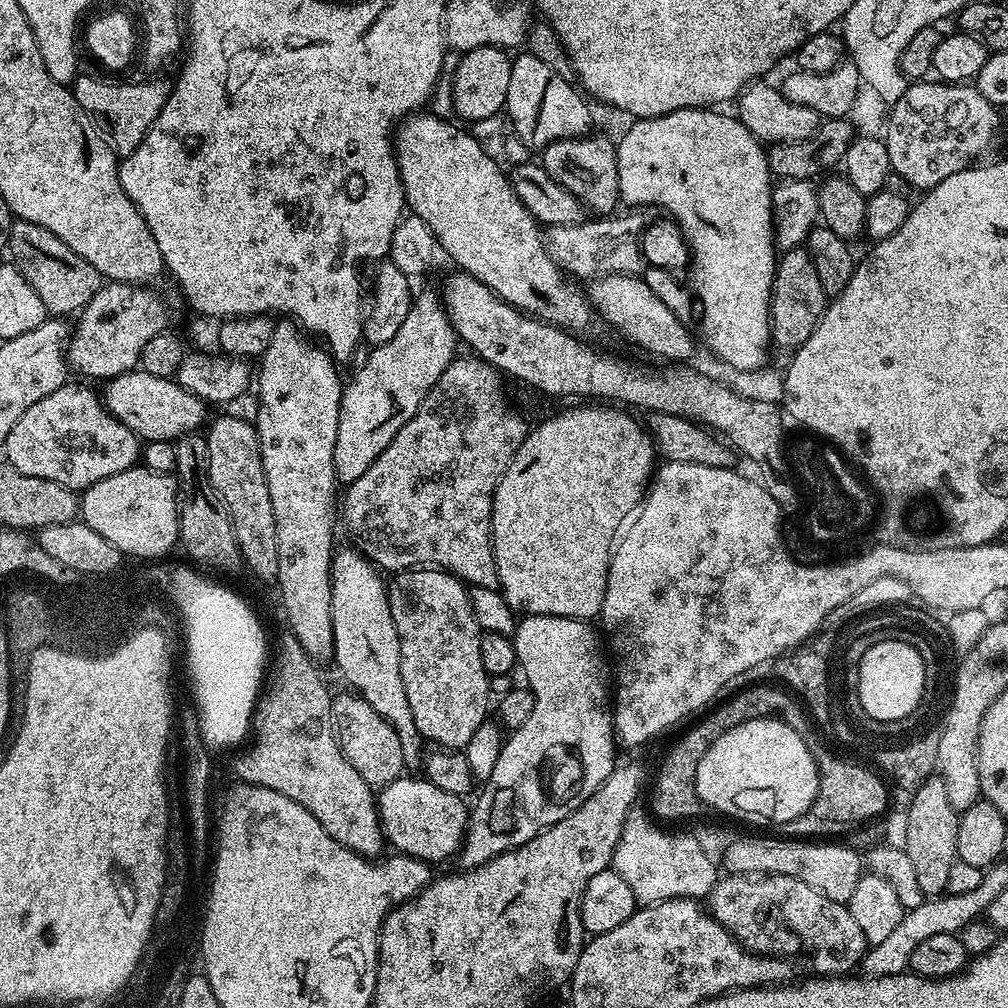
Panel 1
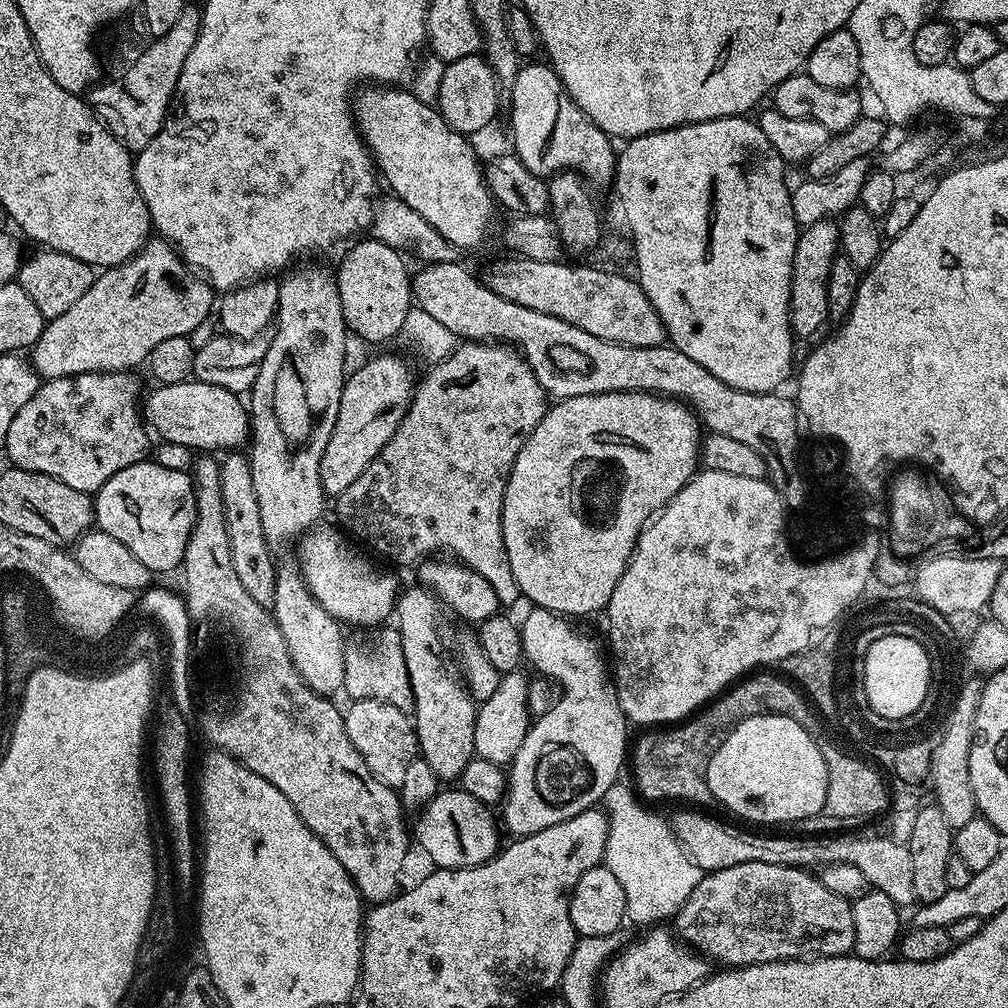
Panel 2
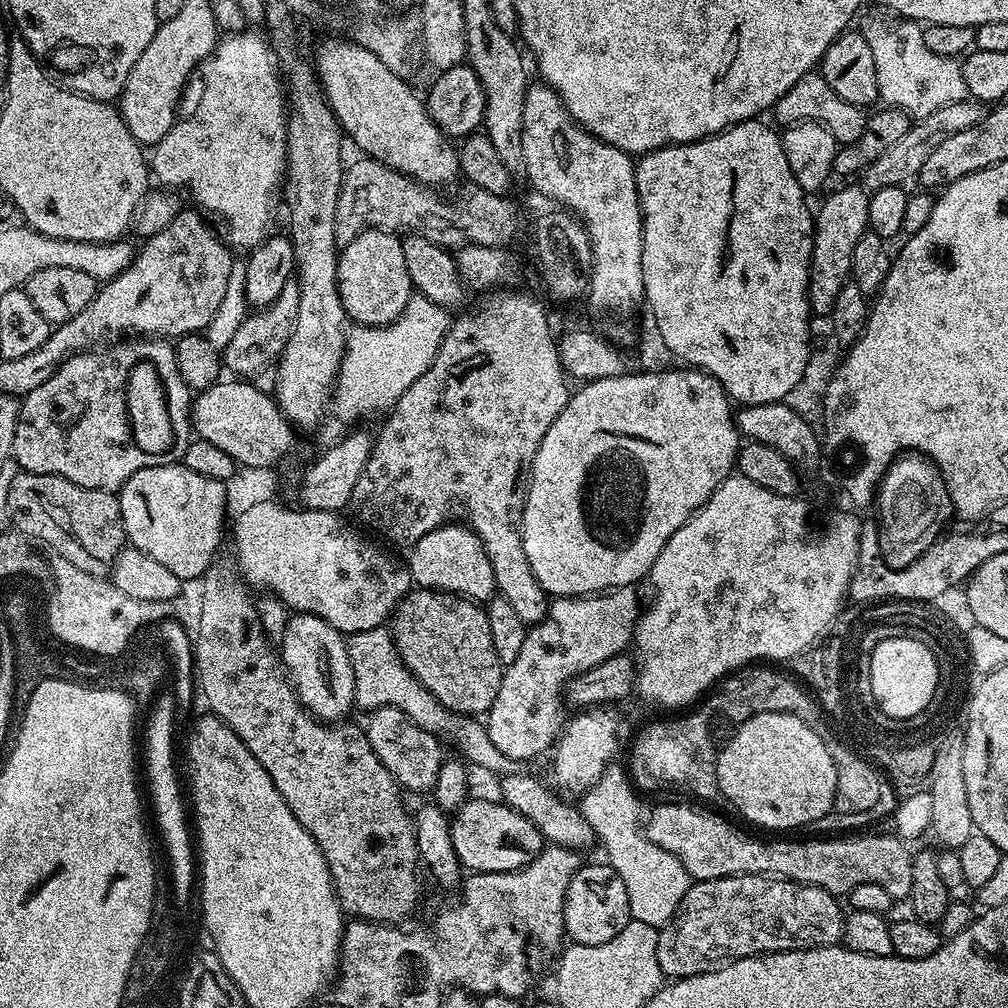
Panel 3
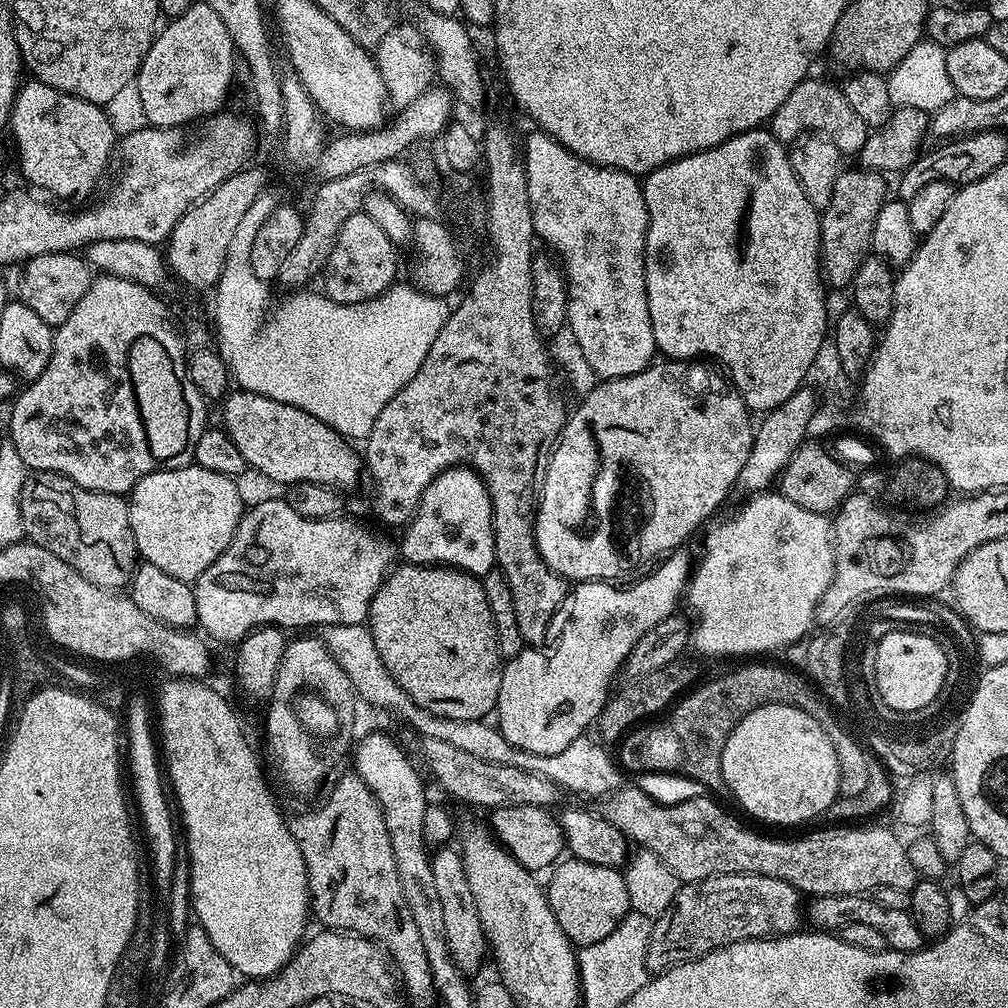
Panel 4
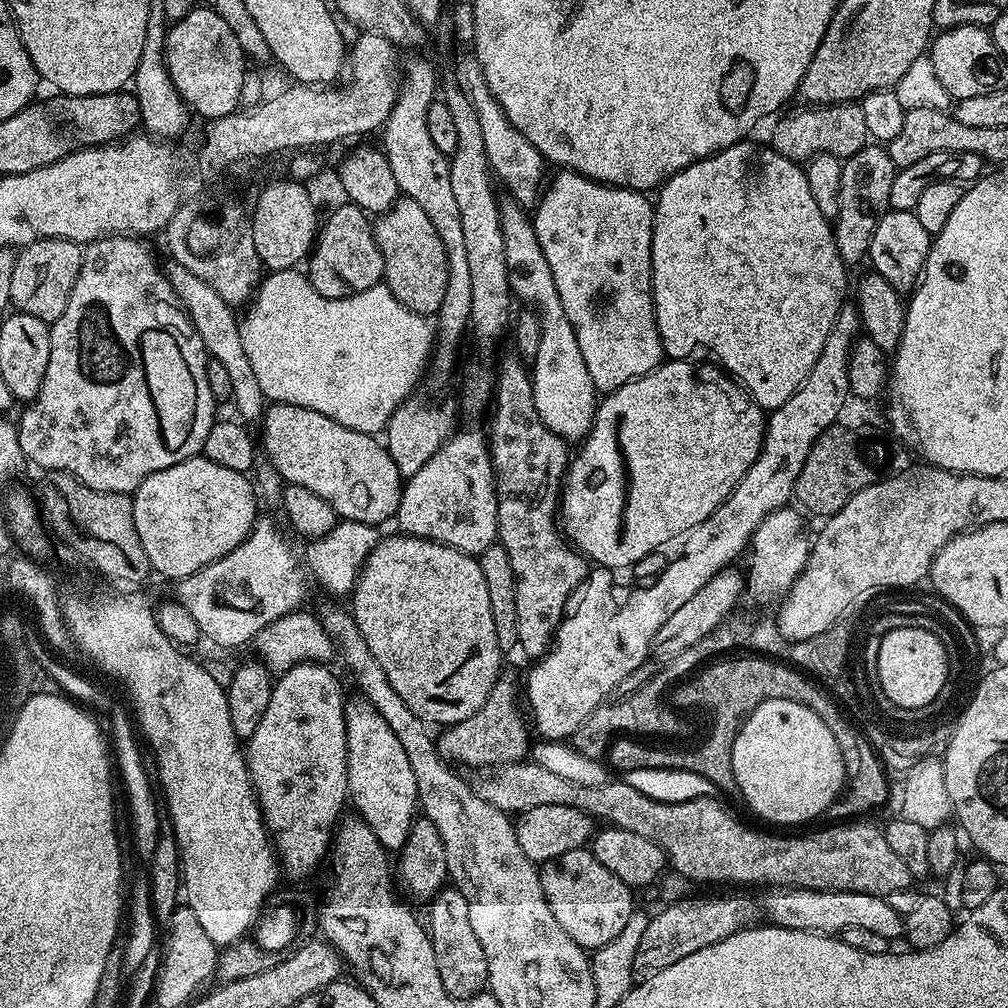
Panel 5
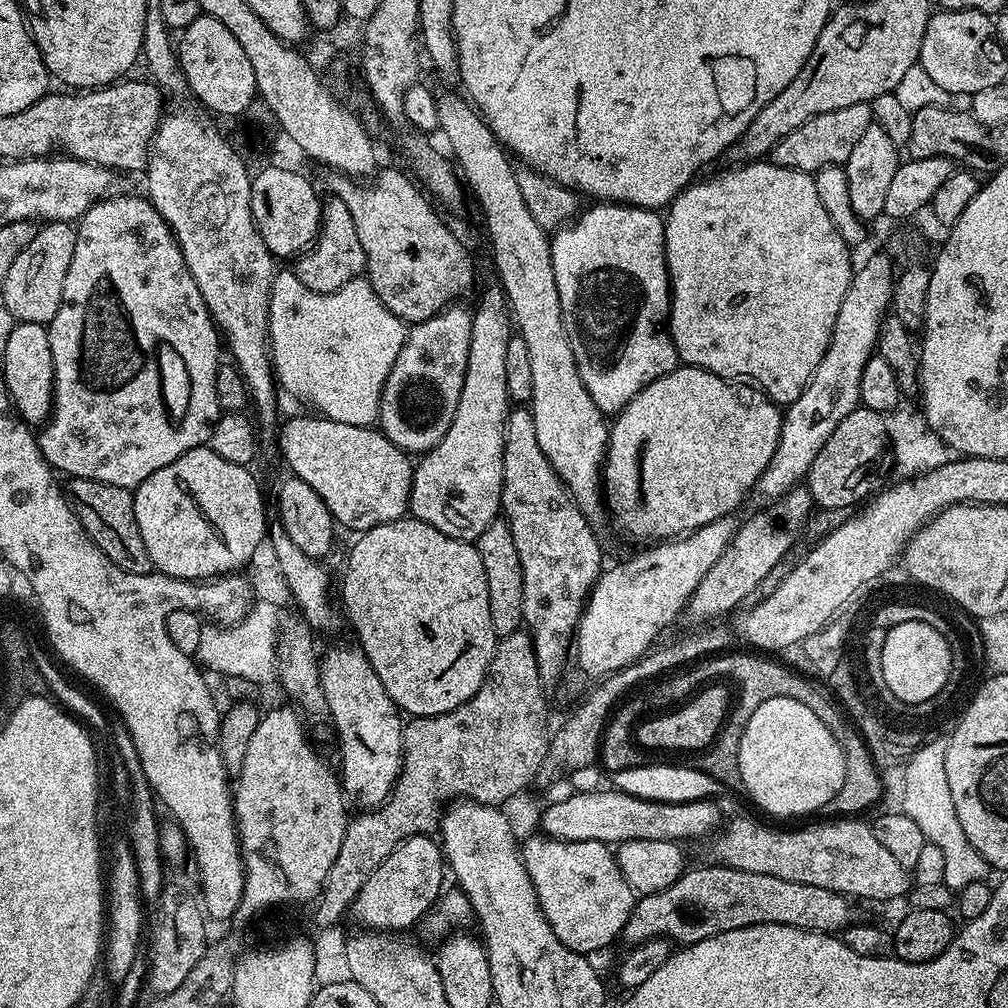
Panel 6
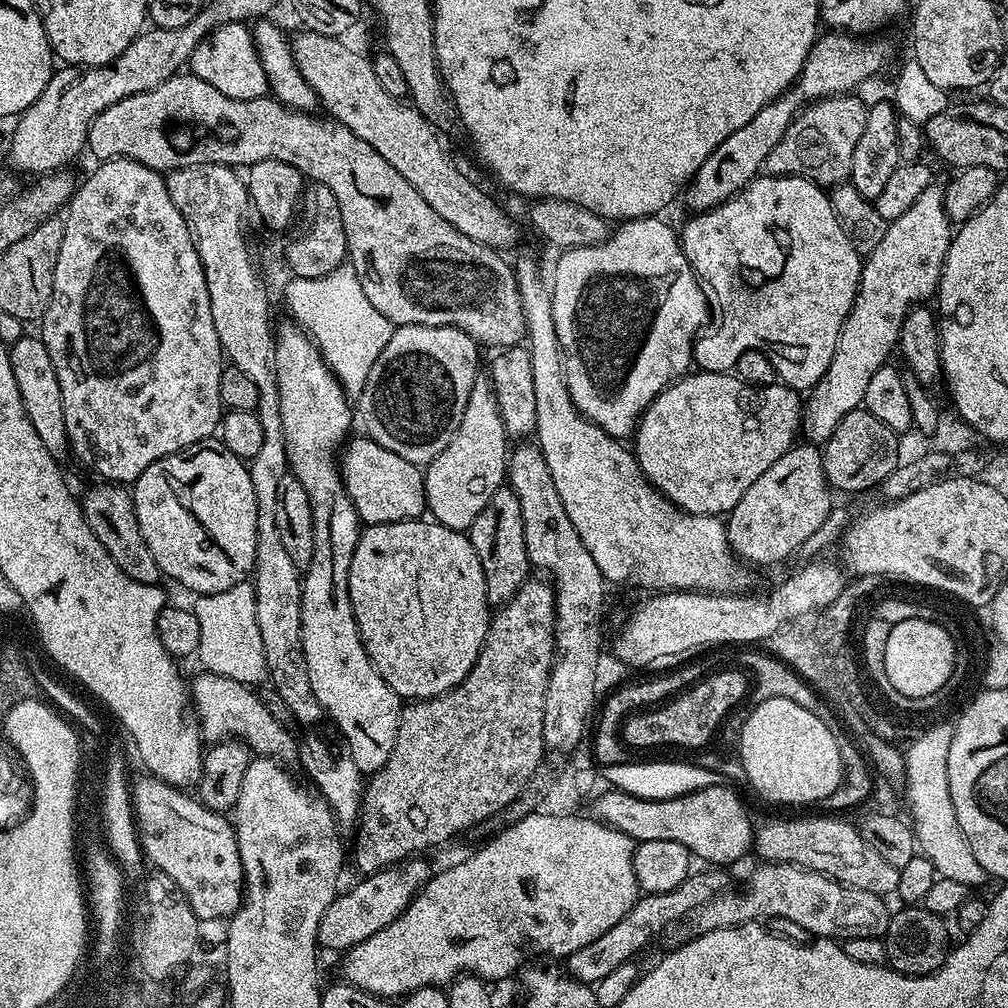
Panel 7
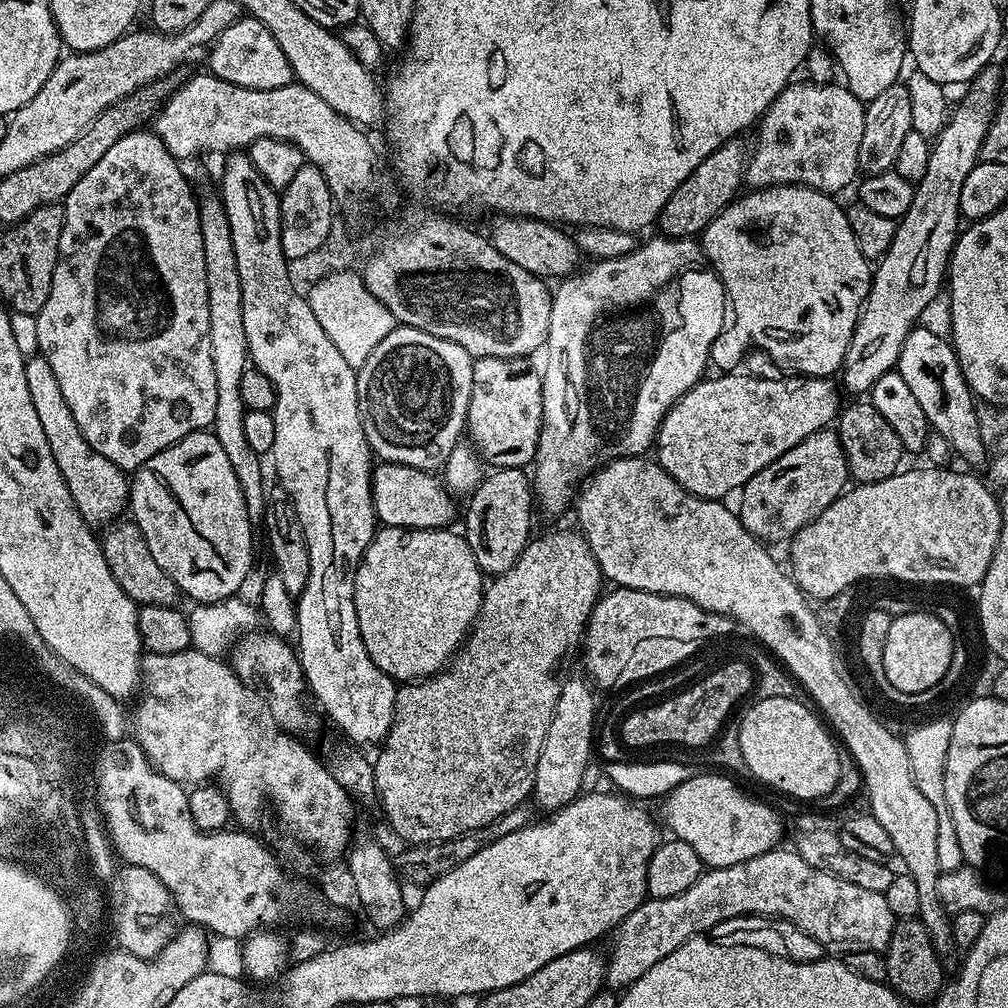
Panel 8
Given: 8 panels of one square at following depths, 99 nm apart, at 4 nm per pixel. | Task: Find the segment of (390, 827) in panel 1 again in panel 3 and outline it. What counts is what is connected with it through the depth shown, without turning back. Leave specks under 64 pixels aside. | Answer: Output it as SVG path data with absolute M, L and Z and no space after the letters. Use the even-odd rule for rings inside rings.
M499 799L465 800L450 820L452 842L461 865L473 872L513 872L532 861L546 847L544 835L518 810Z

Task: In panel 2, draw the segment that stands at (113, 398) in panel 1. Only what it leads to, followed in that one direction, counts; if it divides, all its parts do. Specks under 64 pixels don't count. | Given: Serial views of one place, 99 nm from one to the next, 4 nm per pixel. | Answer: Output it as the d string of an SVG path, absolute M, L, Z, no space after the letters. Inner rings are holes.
M189 378L177 384L160 384L152 393L142 400L142 415L147 427L161 437L161 441L169 444L181 444L200 454L220 454L225 450L240 450L250 440L250 412L237 393L222 390L222 386L210 386L210 382L202 382Z

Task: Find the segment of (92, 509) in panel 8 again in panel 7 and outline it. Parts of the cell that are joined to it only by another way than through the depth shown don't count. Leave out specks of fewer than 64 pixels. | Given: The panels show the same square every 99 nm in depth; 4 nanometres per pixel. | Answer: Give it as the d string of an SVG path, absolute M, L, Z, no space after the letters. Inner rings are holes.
M26 334L18 338L8 349L10 368L14 370L14 382L18 382L18 394L22 394L22 406L26 406L26 418L30 418L42 446L50 450L55 460L63 461L69 455L66 418L62 406L62 386L58 386L58 370L54 370L54 361L50 359L50 350L46 350L39 335Z

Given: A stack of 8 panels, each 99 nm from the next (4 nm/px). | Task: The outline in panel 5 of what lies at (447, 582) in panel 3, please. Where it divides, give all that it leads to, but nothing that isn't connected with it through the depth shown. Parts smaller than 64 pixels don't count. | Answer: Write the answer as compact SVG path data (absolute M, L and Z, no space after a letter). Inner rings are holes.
M464 428L452 433L443 446L418 470L418 474L403 481L404 489L394 517L399 531L406 536L421 536L439 544L462 550L479 557L498 540L498 502L496 501L496 472L492 468L492 456L488 452L488 438L476 428Z

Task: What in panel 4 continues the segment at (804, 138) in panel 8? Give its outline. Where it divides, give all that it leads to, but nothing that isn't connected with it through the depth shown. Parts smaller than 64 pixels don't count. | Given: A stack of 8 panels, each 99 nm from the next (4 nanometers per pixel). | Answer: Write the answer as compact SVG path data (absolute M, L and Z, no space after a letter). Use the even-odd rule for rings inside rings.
M806 78L798 82L798 86L790 90L786 102L782 102L778 110L774 110L770 121L772 135L781 144L788 146L809 134L815 134L834 142L841 154L858 154L862 146L866 146L866 138L870 131L868 124L862 122L862 117L850 107L850 102L846 102L843 91L837 85L835 88L824 80L812 79Z

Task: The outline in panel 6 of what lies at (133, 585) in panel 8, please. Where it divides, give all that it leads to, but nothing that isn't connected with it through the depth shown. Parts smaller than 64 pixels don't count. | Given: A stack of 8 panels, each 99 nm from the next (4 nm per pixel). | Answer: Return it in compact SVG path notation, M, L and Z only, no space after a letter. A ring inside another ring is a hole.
M72 478L67 481L66 492L70 497L70 503L76 516L82 522L86 534L97 544L122 570L126 570L129 576L146 576L153 571L150 554L146 554L146 542L142 542L142 530L138 530L138 518L134 518L134 495L127 488L110 486L97 480L87 480L86 478Z

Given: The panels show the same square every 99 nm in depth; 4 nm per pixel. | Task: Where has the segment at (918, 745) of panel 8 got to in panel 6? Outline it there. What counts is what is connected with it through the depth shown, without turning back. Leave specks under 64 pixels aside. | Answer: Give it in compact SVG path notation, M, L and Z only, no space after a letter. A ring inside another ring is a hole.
M933 738L907 757L902 810L917 824L918 830L922 830L925 841L942 850L946 865L944 884L952 893L958 894L962 886L970 886L970 882L988 880L990 866L986 858L982 858L982 854L970 846L970 838L966 838L966 830L962 830L962 822L958 822L958 810L954 810L954 798L950 798L950 782L946 778L947 749L943 739Z

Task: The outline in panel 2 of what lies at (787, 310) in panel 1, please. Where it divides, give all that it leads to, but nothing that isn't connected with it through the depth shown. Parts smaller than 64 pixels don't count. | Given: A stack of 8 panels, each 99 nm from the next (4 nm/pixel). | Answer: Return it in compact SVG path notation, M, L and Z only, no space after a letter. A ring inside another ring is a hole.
M835 219L814 222L801 231L798 246L794 250L790 282L790 326L793 337L812 336L823 324L829 323L826 290L830 266L840 251L840 226Z

